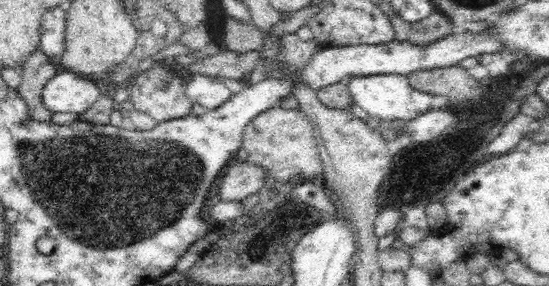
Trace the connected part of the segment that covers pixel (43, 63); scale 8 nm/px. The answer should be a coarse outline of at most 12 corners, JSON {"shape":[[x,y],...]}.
{"shape":[[42,49],[28,55],[17,88],[27,102],[28,122],[52,119],[41,93],[62,57]]}

